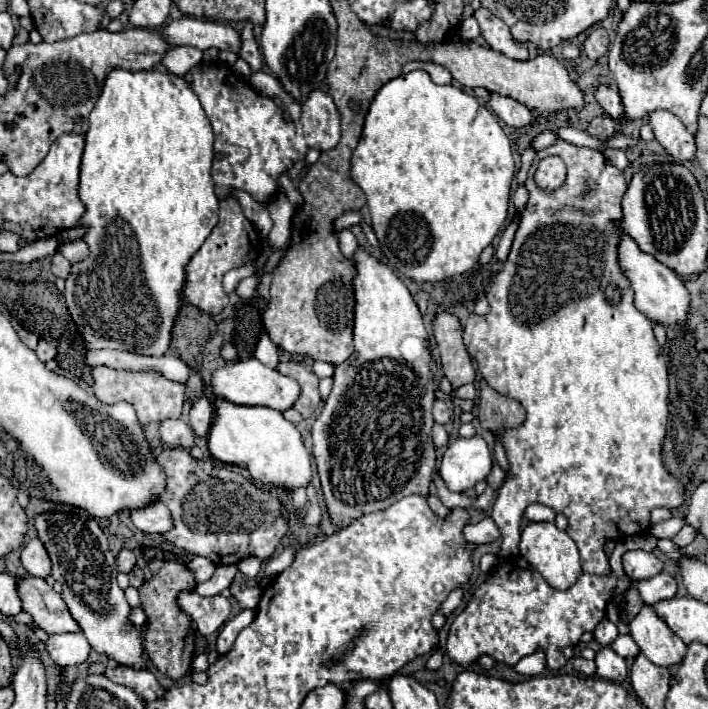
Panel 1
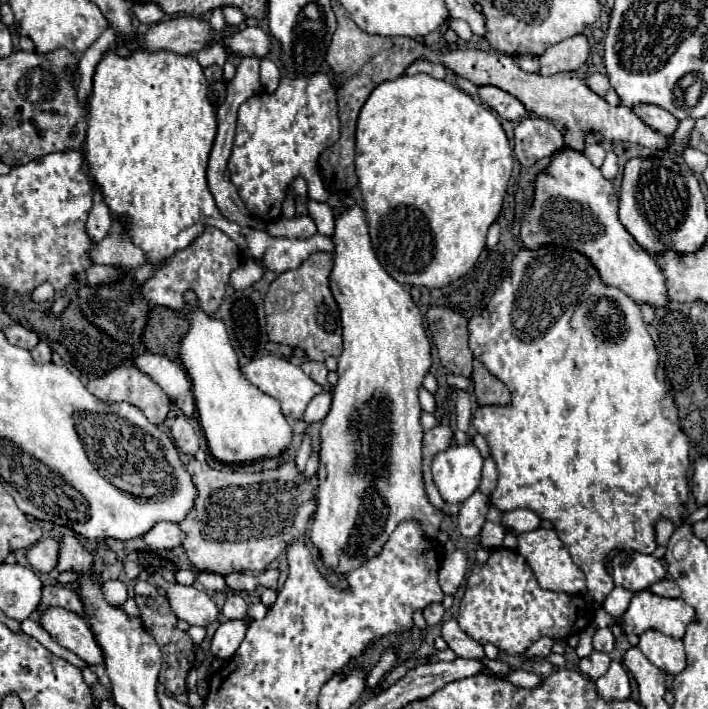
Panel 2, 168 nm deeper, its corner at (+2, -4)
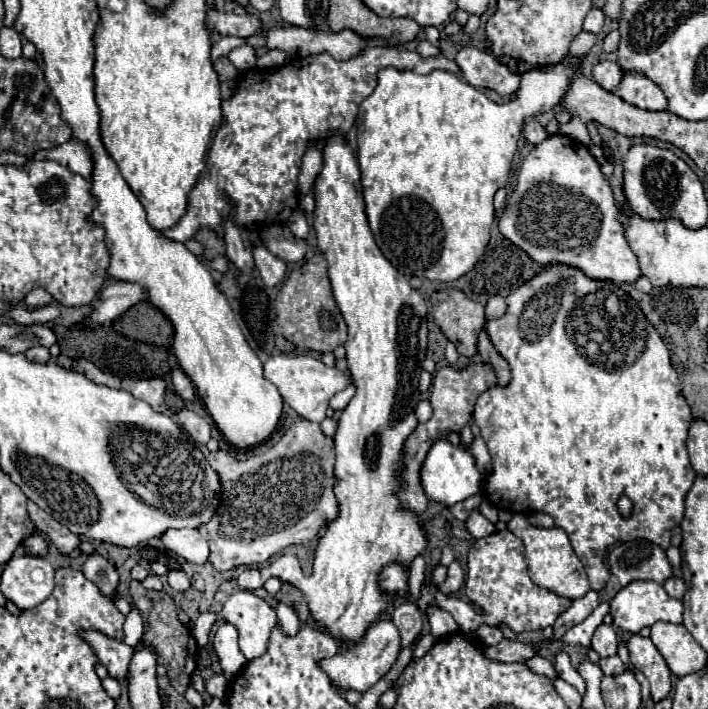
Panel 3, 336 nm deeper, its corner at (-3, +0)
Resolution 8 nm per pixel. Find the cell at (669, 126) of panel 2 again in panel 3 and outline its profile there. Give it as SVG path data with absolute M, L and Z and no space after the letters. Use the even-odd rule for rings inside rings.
M625 73L617 93L621 99L625 99L627 103L639 109L647 109L647 111L667 109L667 101L661 89L653 81L649 81L645 75L639 75L639 73Z

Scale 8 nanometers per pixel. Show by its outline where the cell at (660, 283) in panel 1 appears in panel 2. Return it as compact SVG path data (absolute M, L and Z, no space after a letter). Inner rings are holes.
M564 147L558 153L554 153L550 163L534 177L532 185L534 185L534 195L530 203L524 205L524 217L520 219L520 241L526 249L536 251L546 245L556 245L562 249L578 251L594 265L604 285L618 287L638 303L650 303L658 307L664 307L668 303L666 281L664 281L664 275L660 273L660 267L656 265L656 259L648 251L644 251L634 241L634 237L626 231L626 227L620 223L618 197L614 193L612 183L604 179L600 169L596 169L580 151Z

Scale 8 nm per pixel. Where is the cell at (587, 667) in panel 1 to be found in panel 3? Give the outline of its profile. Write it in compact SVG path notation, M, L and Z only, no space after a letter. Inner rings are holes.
M619 655L603 657L603 659L599 661L599 667L603 669L603 673L605 673L605 675L619 675L619 673L623 673L623 671L625 671L625 667L623 667L623 663L621 663Z

